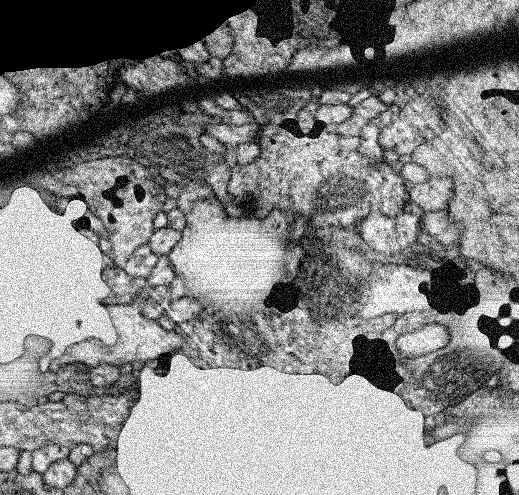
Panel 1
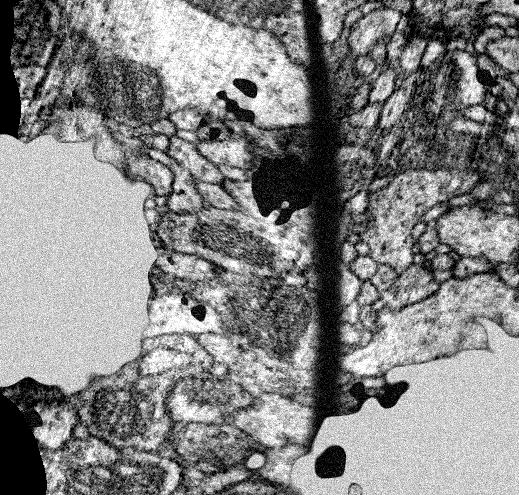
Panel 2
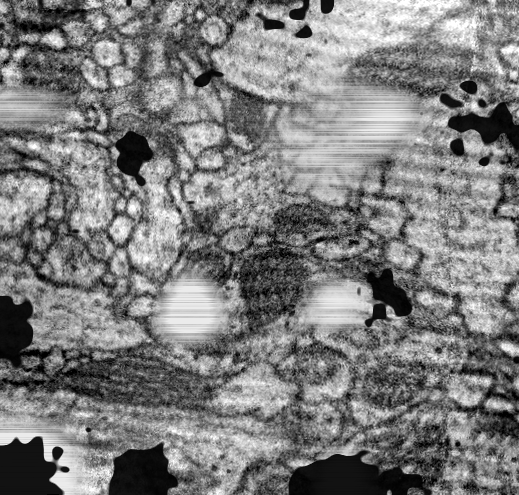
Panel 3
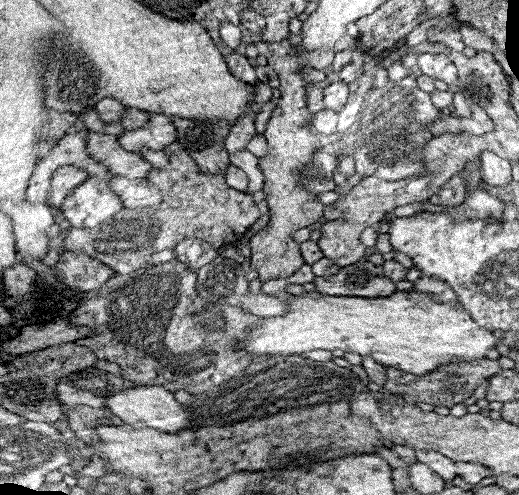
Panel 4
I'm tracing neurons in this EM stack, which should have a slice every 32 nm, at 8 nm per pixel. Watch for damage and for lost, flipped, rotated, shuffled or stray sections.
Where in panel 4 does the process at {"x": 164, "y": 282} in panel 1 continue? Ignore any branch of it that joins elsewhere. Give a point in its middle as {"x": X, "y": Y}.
{"x": 303, "y": 275}

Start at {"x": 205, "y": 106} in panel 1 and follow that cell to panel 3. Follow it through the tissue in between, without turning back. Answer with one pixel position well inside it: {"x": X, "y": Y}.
{"x": 190, "y": 89}

